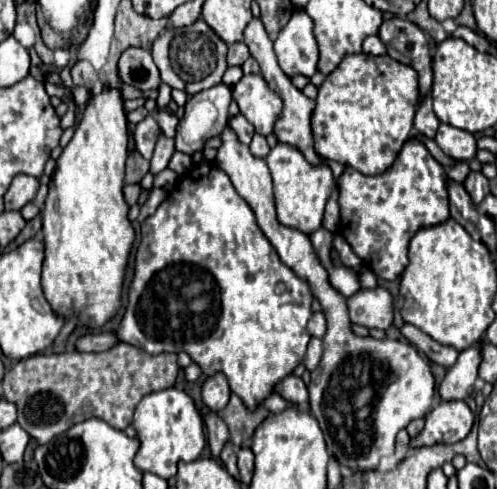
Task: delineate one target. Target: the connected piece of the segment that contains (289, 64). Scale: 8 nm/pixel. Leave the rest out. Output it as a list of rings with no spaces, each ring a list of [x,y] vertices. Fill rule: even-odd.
[[[305,10],[293,12],[291,20],[275,40],[275,54],[279,66],[289,78],[297,74],[313,76],[317,72],[315,64],[319,58],[319,50],[311,28],[311,18]]]

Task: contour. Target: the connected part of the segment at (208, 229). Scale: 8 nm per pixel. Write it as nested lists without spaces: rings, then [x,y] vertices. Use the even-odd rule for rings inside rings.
[[[199,164],[199,166],[193,166],[177,182],[177,186],[169,194],[169,198],[157,208],[157,212],[153,216],[149,216],[141,224],[141,244],[139,244],[137,254],[135,254],[135,274],[133,274],[133,280],[129,284],[129,304],[125,308],[125,314],[121,318],[121,324],[117,328],[117,338],[123,340],[123,342],[127,342],[127,344],[133,344],[137,348],[143,348],[147,354],[187,352],[191,356],[191,360],[195,364],[199,364],[199,368],[203,370],[205,376],[213,376],[217,372],[223,372],[227,376],[227,382],[229,382],[231,392],[235,392],[249,410],[255,410],[257,406],[261,406],[261,402],[267,396],[275,394],[275,386],[285,376],[289,376],[297,368],[297,364],[303,360],[305,348],[307,348],[307,344],[311,340],[311,334],[307,332],[307,322],[313,316],[311,302],[313,302],[313,296],[311,296],[309,286],[301,278],[297,278],[291,268],[287,268],[281,260],[277,260],[275,248],[269,244],[267,236],[257,226],[253,210],[237,194],[237,190],[233,188],[229,176],[223,170],[219,170],[215,164]],[[279,282],[285,284],[285,292],[283,294],[275,294],[275,286]]]

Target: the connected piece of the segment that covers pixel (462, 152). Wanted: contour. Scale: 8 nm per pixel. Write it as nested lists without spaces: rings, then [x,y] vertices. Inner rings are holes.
[[[439,124],[435,142],[439,144],[439,148],[455,158],[455,160],[471,160],[477,152],[477,144],[475,144],[475,136],[471,132],[463,132],[461,128],[449,126],[449,124]]]

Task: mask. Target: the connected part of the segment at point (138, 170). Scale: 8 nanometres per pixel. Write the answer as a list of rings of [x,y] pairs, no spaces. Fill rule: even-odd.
[[[133,152],[127,158],[127,170],[125,170],[125,184],[139,184],[141,178],[149,172],[149,160],[143,160],[139,152]]]

